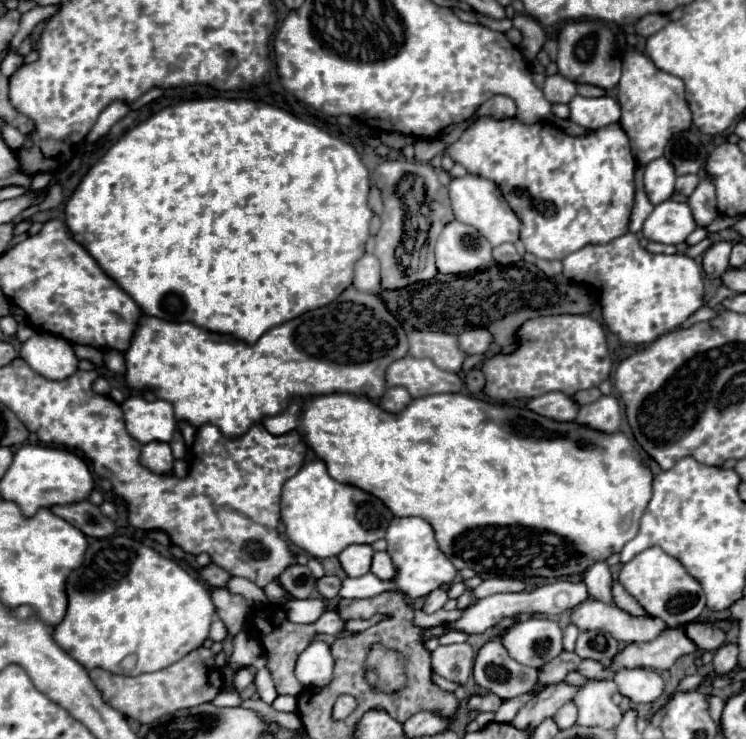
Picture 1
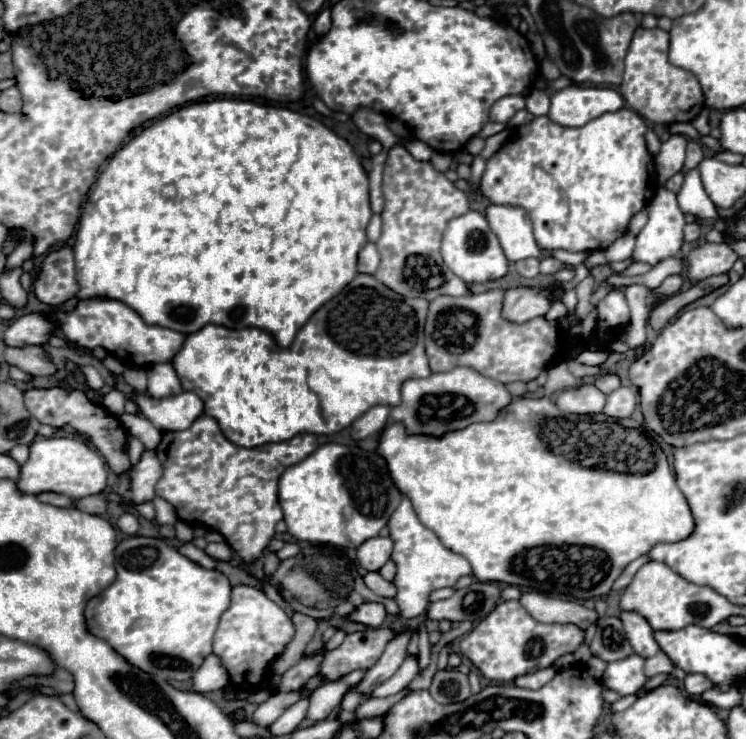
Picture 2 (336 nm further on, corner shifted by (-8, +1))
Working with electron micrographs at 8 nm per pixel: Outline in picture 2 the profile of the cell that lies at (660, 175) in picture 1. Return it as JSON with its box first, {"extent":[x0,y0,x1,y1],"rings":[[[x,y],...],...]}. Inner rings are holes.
{"extent":[656,135,688,185],"rings":[[[672,135],[668,141],[662,143],[660,153],[656,155],[656,173],[660,185],[666,185],[672,175],[682,171],[686,159],[686,143],[688,141],[682,135]]]}

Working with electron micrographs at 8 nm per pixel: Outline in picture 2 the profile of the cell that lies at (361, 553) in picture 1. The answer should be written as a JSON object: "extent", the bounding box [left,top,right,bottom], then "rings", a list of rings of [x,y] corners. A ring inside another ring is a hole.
{"extent":[358,537,392,571],"rings":[[[374,537],[358,547],[358,563],[366,571],[378,571],[392,555],[390,537]]]}

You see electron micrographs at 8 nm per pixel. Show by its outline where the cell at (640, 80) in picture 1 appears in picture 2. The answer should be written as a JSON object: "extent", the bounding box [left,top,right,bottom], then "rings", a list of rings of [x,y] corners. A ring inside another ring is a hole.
{"extent":[620,27,704,123],"rings":[[[638,27],[634,39],[626,53],[624,81],[620,93],[630,109],[652,123],[670,123],[678,113],[678,121],[692,121],[704,107],[704,97],[696,77],[668,61],[668,33],[662,29],[642,29]]]}

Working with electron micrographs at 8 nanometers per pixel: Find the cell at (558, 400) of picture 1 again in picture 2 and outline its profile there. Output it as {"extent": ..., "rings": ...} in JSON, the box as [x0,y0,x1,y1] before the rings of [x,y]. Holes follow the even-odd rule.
{"extent":[556,385,606,415],"rings":[[[580,385],[576,389],[566,389],[556,397],[556,405],[560,411],[576,413],[576,415],[592,415],[600,413],[606,403],[606,395],[596,391],[594,385]]]}

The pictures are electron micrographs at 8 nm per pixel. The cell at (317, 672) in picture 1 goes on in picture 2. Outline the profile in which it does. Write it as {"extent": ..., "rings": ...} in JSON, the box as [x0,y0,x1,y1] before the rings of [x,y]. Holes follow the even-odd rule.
{"extent":[306,669,366,721],"rings":[[[358,669],[358,671],[349,673],[342,681],[332,681],[332,683],[320,685],[310,695],[310,707],[308,707],[306,717],[312,721],[324,721],[328,715],[332,715],[338,709],[348,685],[360,681],[364,675],[366,675],[366,669]]]}

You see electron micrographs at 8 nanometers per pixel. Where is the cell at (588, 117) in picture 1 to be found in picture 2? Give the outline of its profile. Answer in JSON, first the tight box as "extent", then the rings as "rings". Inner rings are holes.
{"extent":[548,85,624,127],"rings":[[[570,85],[552,93],[548,117],[564,127],[582,127],[588,121],[622,107],[624,99],[612,87]]]}

